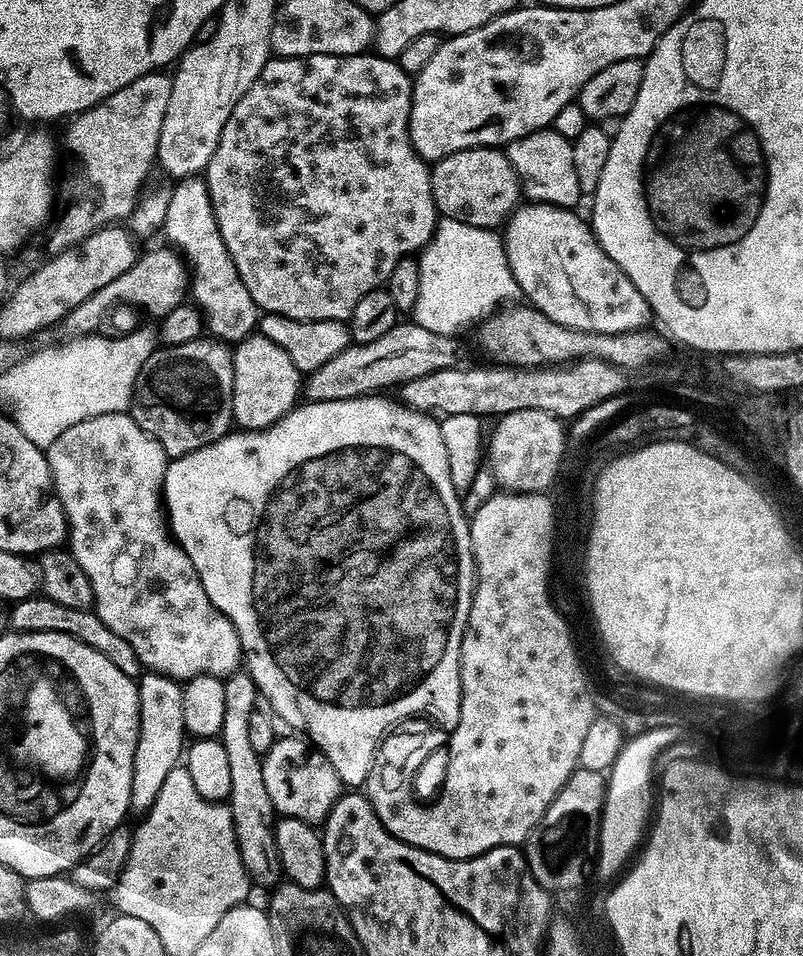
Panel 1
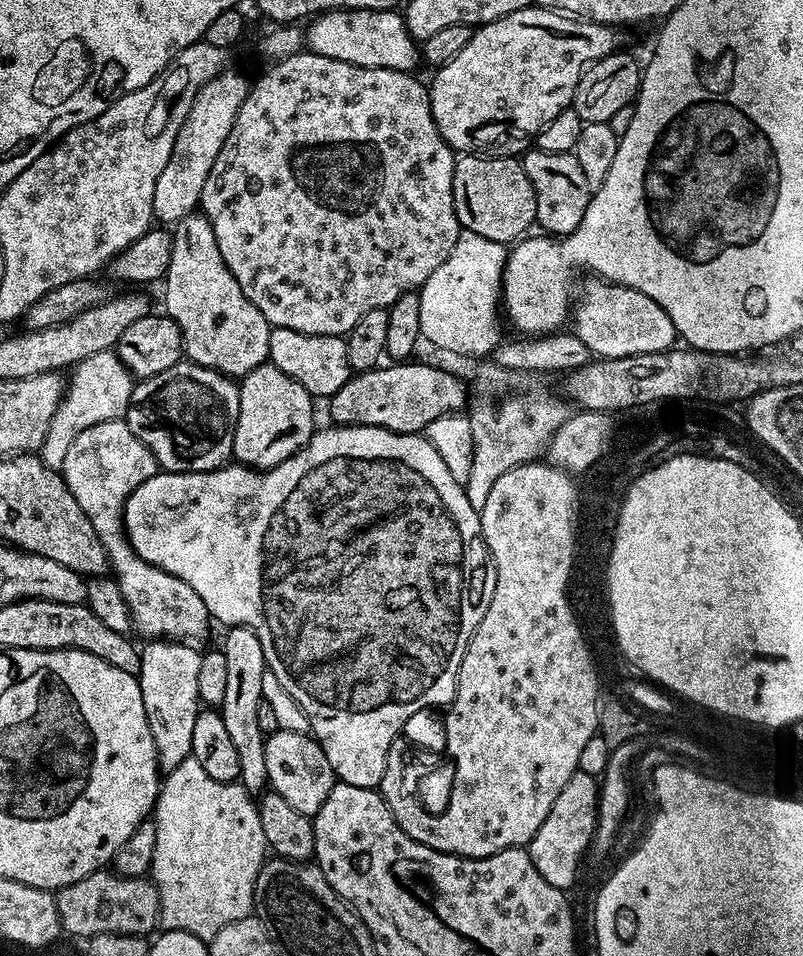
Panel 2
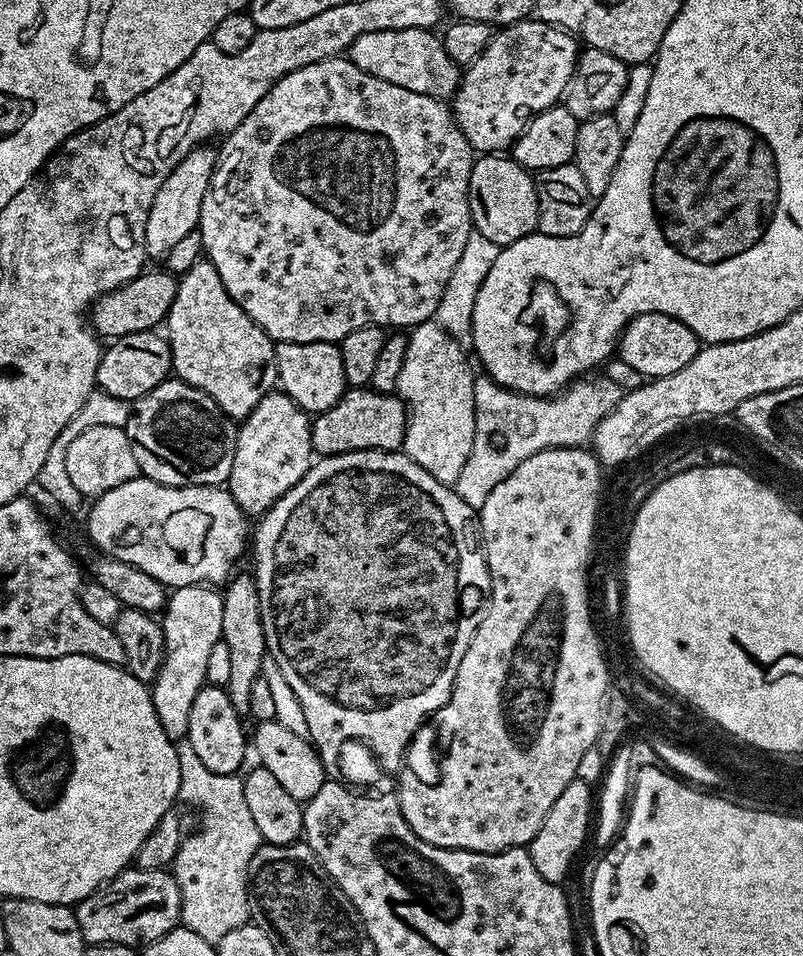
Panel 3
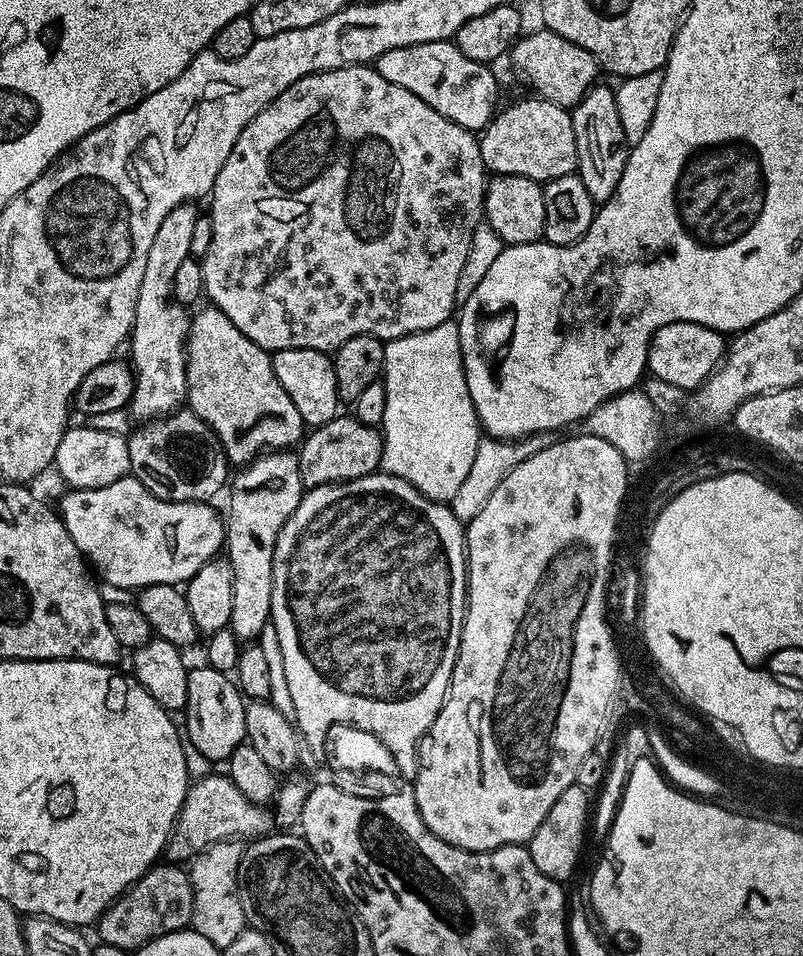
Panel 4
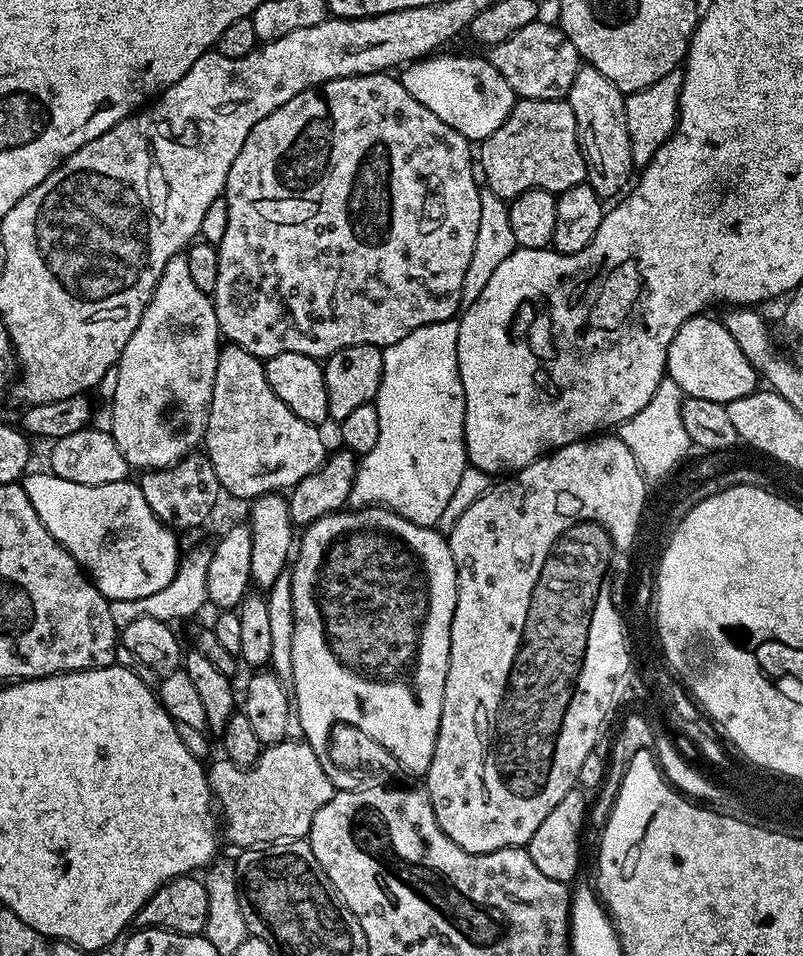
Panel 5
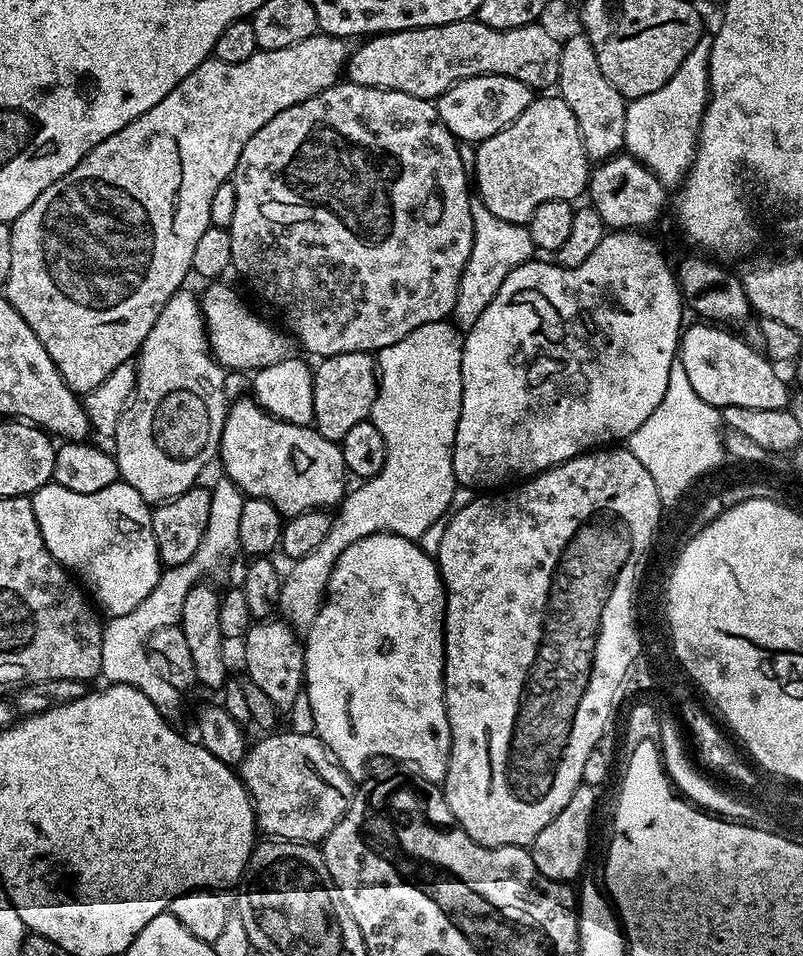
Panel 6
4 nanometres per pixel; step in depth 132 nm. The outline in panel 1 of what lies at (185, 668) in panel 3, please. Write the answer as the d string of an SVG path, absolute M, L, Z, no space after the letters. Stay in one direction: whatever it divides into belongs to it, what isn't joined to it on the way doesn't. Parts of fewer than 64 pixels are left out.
M145 671L139 677L136 689L140 707L140 729L138 746L134 750L134 778L130 786L130 802L133 813L147 814L150 806L154 806L154 798L158 798L158 790L162 790L162 782L166 782L170 770L174 770L181 763L186 752L186 733L182 722L184 689L181 681L150 671Z

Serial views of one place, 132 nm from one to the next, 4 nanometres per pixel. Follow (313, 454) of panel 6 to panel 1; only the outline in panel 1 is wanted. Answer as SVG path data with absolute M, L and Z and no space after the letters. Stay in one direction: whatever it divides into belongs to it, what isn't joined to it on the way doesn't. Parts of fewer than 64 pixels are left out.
M203 175L185 176L177 179L171 187L162 235L184 257L184 263L190 269L191 303L200 309L204 327L215 339L221 342L244 340L257 331L258 309L234 266L234 258L230 258L230 250L226 250L226 242L222 242L208 181Z

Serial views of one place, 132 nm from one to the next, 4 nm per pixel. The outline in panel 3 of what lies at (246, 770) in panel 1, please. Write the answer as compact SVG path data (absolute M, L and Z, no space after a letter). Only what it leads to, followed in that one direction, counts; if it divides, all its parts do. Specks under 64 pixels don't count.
M233 575L223 589L222 638L230 649L230 678L227 682L228 697L234 702L237 712L247 713L250 706L250 689L254 678L261 676L264 670L264 657L267 653L262 614L258 602L256 581L251 575Z

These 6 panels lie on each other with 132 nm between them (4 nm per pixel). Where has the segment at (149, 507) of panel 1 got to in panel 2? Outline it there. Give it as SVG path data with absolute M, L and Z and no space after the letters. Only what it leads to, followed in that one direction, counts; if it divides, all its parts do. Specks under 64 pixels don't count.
M124 418L98 422L97 425L82 430L70 442L62 467L62 475L70 494L74 494L78 506L82 506L86 518L90 518L106 550L111 575L116 581L118 590L122 592L122 598L126 598L126 606L132 615L133 629L137 633L140 631L142 635L148 636L144 638L159 638L165 642L197 642L196 640L202 639L207 634L208 624L210 625L210 617L202 598L198 598L198 594L194 594L194 590L190 590L190 586L182 582L182 578L138 558L138 554L132 549L128 537L124 534L125 502L130 498L130 494L134 494L134 490L138 490L138 486L142 486L142 482L156 475L157 471L156 459L150 454L150 450L146 450L142 442L138 442L138 438L134 438L127 419Z

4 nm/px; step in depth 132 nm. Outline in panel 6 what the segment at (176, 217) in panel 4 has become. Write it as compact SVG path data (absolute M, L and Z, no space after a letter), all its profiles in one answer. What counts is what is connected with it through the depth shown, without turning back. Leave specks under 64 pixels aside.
M181 290L173 294L170 302L166 302L166 306L162 306L162 314L158 314L158 322L154 322L154 326L150 330L150 334L146 334L146 342L142 342L138 355L135 357L136 366L136 391L132 393L132 398L128 402L128 407L124 409L124 413L120 415L120 421L116 427L116 435L114 437L114 455L116 457L116 465L120 471L120 480L123 483L134 486L134 490L138 490L138 494L142 494L142 498L148 501L149 505L155 506L165 500L173 500L178 498L178 494L182 494L186 490L190 490L197 483L196 480L204 472L204 467L208 463L217 459L220 450L220 439L222 438L222 430L224 429L224 419L228 413L228 405L230 403L229 396L224 393L224 377L225 369L217 364L208 346L208 331L204 329L204 316L200 312L200 301L197 293L188 292L189 290Z

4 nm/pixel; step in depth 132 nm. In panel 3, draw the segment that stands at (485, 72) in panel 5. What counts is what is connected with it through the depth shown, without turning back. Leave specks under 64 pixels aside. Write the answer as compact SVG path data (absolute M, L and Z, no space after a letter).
M426 28L374 30L362 34L354 38L346 56L358 70L366 70L366 74L374 74L374 78L382 78L382 82L394 82L394 86L402 86L402 90L437 98L451 97L462 75L461 65L455 64L450 54L446 54L443 39Z

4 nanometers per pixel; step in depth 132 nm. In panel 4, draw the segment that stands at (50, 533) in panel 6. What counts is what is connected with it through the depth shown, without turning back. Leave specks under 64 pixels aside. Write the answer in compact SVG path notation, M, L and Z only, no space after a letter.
M129 474L118 482L110 482L110 486L101 488L78 488L65 491L64 501L58 504L60 519L64 521L70 538L74 538L74 546L87 563L98 573L105 584L113 584L119 588L139 590L151 584L183 585L192 579L205 562L213 559L216 552L225 547L226 524L208 502L187 500L174 502L158 498L135 476Z

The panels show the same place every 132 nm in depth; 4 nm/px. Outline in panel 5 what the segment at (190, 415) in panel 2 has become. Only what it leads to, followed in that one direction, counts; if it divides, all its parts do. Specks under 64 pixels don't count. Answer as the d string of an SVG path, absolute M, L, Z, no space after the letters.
M204 454L186 456L169 468L148 470L141 476L144 477L139 477L138 483L142 490L142 498L146 498L155 516L173 530L196 528L199 524L206 523L211 518L220 496L222 497L218 474L214 474L214 466Z

